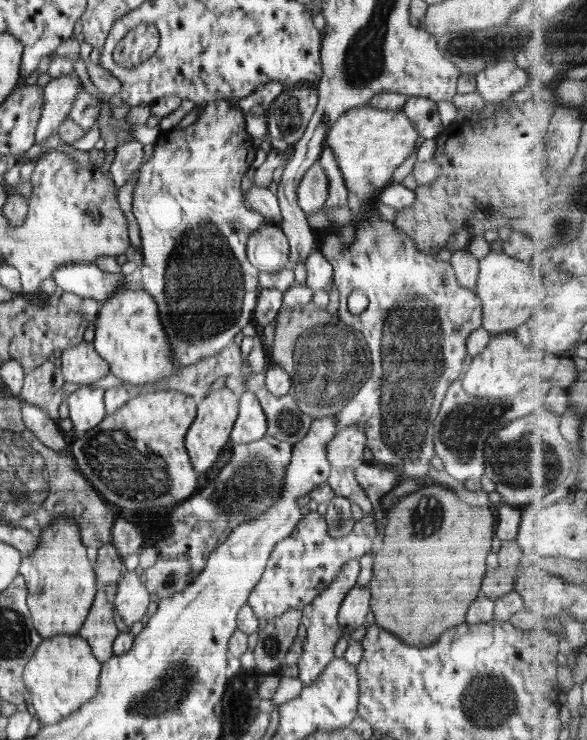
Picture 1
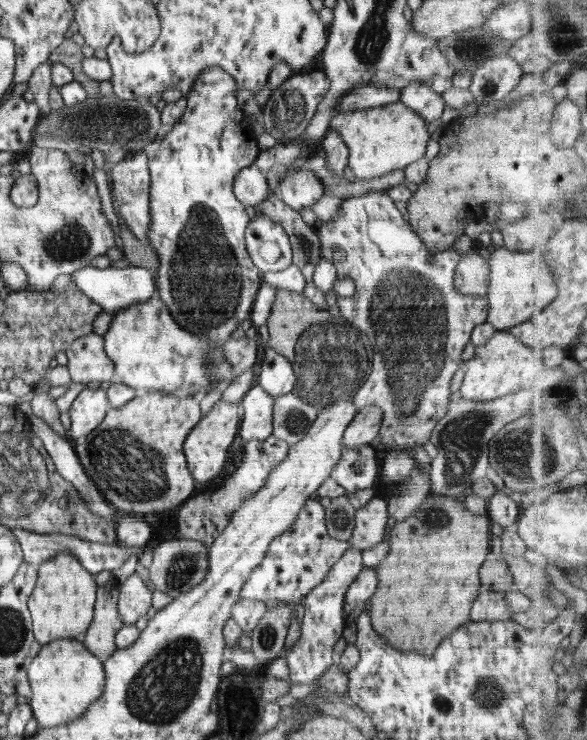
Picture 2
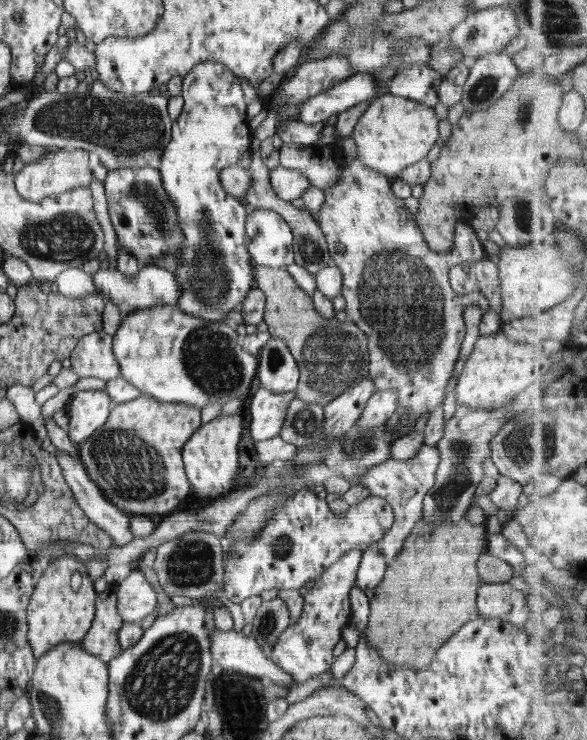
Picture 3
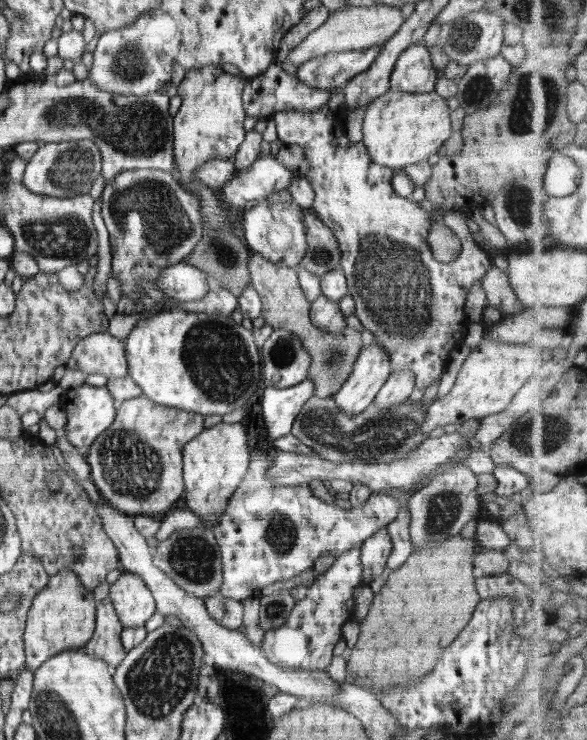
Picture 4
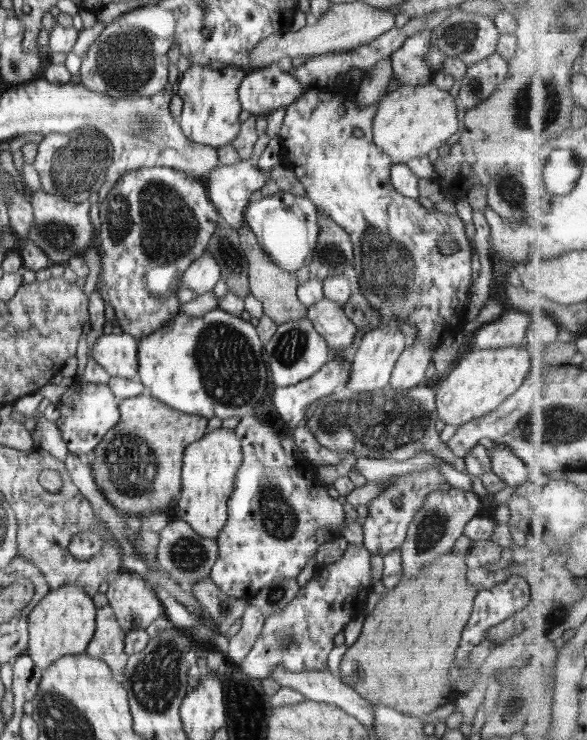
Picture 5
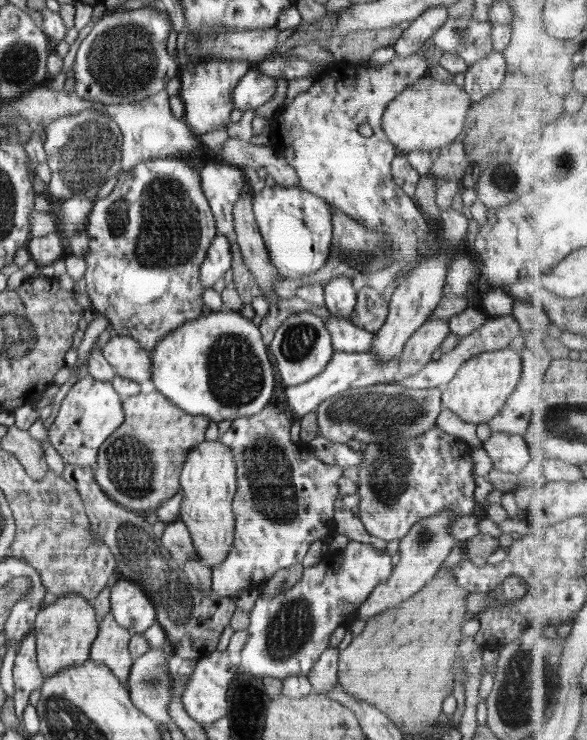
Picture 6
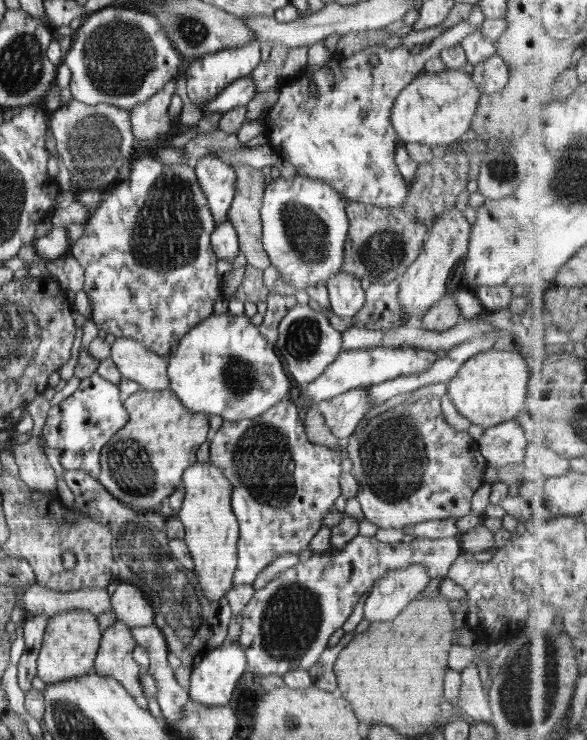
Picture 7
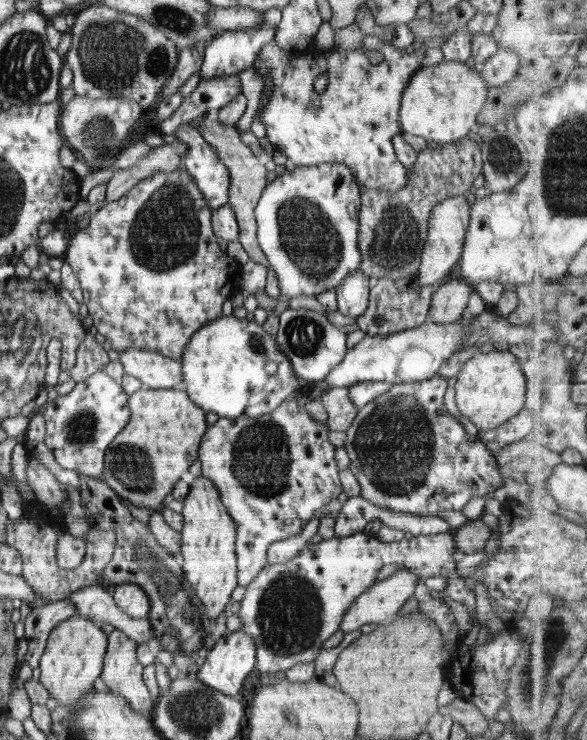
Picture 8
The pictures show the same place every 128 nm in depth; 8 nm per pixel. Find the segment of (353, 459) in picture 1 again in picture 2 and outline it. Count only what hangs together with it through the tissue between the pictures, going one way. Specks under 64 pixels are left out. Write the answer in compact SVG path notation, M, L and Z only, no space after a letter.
M367 406L357 412L354 420L348 424L344 431L341 446L358 448L368 445L379 433L381 414L381 408L377 406Z

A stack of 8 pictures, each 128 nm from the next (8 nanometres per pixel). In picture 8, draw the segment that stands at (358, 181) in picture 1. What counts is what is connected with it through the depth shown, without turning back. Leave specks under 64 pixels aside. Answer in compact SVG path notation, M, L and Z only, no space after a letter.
M444 60L437 66L421 66L413 74L410 83L406 84L402 94L398 113L401 130L442 144L457 141L470 130L476 129L488 89L481 71L472 70L465 63Z

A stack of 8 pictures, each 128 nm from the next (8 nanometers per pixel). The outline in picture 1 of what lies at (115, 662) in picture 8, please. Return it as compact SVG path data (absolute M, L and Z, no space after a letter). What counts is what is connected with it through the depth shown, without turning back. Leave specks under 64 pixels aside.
M117 584L104 585L98 588L90 612L79 631L79 635L88 642L93 655L100 663L113 657L114 641L120 634L114 621L116 591Z

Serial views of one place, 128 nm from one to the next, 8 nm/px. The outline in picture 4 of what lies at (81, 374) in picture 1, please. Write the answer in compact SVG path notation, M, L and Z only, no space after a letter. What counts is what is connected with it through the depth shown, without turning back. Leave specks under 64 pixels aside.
M108 332L90 333L78 342L64 365L88 375L102 374L108 380L125 377L128 375L125 341Z

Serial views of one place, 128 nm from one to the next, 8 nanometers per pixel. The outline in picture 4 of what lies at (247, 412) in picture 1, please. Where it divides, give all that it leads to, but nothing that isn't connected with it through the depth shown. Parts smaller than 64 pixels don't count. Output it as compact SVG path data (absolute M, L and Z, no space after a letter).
M309 378L286 388L266 387L262 396L262 418L269 441L291 432L294 420L305 402L314 397L314 385Z

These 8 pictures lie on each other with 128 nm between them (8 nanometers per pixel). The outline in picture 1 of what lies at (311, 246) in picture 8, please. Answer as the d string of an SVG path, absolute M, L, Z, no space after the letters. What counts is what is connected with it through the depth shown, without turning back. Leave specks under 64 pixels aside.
M267 222L255 230L247 242L248 260L259 272L275 273L289 262L289 240L280 225Z

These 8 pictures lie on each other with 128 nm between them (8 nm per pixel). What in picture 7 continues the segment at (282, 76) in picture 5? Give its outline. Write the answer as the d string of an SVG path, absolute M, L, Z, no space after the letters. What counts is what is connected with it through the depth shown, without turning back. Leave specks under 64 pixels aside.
M249 75L234 80L226 89L222 90L220 95L198 107L203 114L212 114L213 112L224 113L238 106L247 106L248 102L256 95L254 80Z

